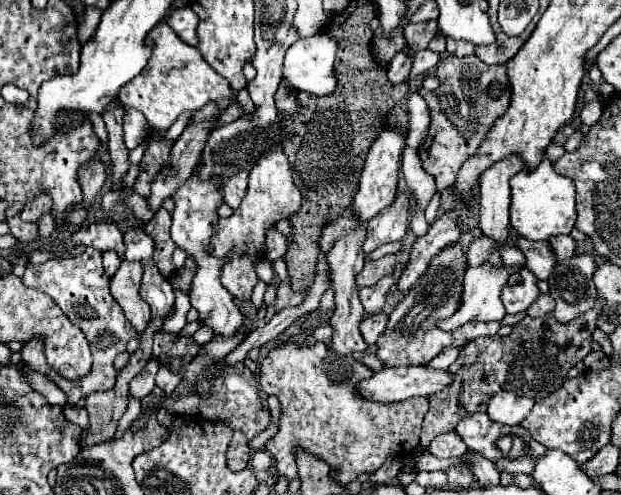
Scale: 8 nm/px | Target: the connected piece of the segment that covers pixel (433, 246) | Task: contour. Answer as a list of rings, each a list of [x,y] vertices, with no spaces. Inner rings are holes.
[[[450,214],[440,216],[434,224],[430,224],[428,232],[420,238],[416,238],[412,250],[410,250],[410,260],[406,264],[406,270],[402,272],[402,278],[396,282],[400,292],[408,292],[418,284],[418,278],[424,274],[424,270],[430,266],[434,254],[440,254],[446,246],[452,246],[460,236],[460,230],[450,218]]]

